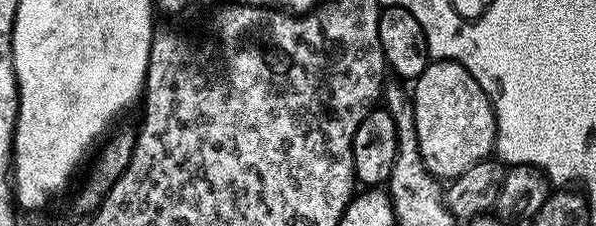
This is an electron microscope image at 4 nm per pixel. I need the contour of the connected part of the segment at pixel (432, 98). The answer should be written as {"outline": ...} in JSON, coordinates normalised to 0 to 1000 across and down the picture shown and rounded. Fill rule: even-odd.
{"outline":[[[752,261],[723,270],[695,363],[700,628],[720,765],[738,801],[755,801],[826,681],[831,478],[787,305]]]}

